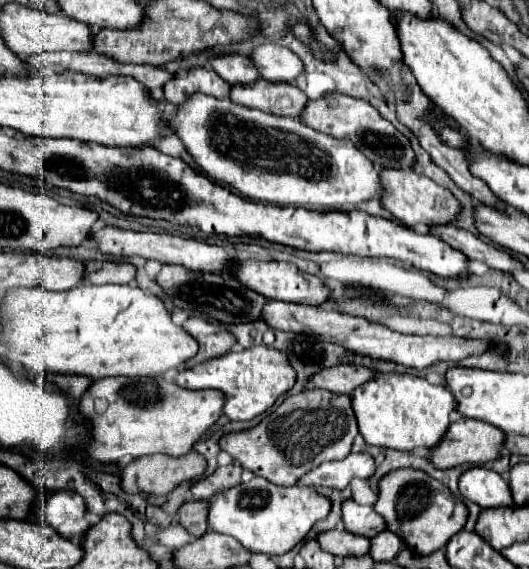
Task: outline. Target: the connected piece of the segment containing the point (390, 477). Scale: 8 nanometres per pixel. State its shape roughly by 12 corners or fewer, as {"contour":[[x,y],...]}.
{"contour":[[424,471],[378,481],[374,511],[414,553],[458,533],[466,505]]}

